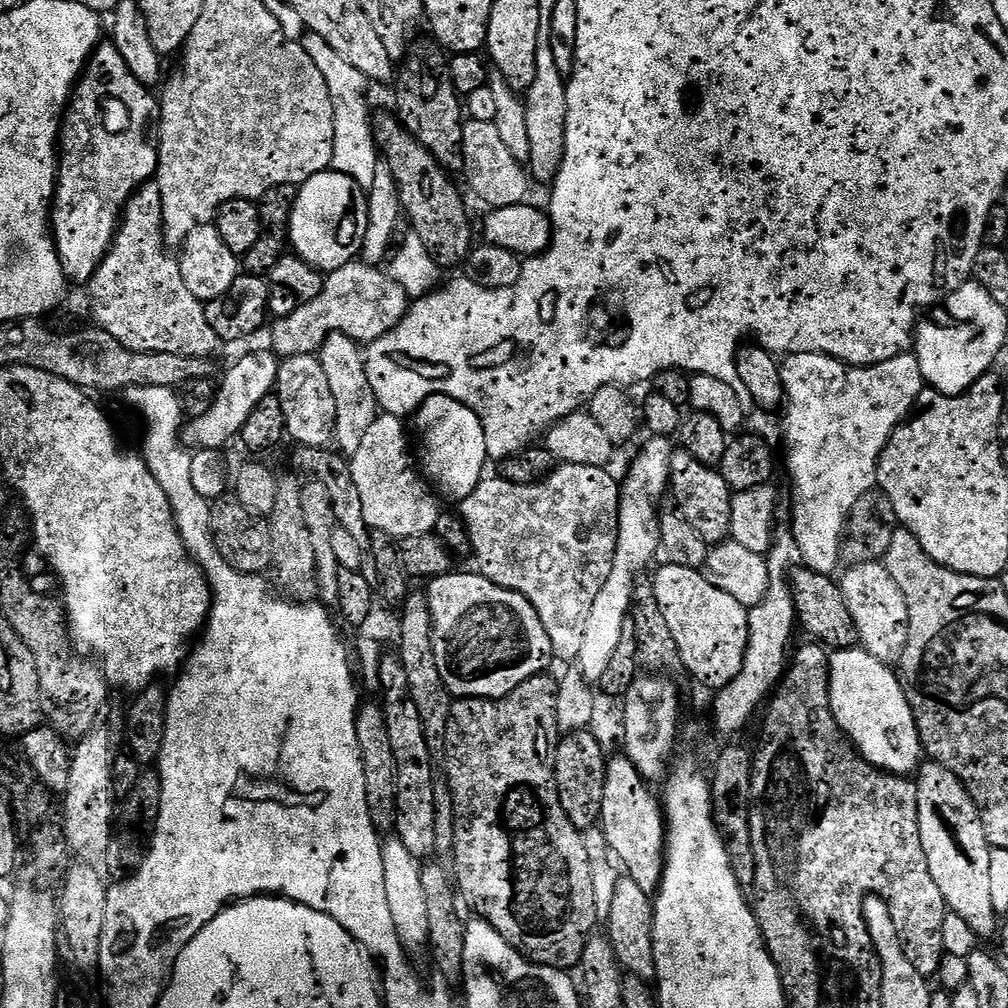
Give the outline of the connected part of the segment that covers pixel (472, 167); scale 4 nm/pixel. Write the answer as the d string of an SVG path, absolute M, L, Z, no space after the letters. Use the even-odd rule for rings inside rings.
M472 120L466 128L466 173L472 188L488 203L489 209L525 203L528 196L529 173L520 165L521 157L502 140L499 126L490 120Z

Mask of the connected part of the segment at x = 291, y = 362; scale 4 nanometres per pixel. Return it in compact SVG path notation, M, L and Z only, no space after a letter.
M319 355L287 357L281 363L280 376L276 380L275 391L280 397L282 408L286 414L287 435L293 436L297 445L327 449L333 443L336 435L336 399L334 398L334 390L330 388L330 378L327 377Z

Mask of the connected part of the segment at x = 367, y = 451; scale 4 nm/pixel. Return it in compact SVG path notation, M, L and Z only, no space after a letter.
M381 413L362 438L362 445L351 455L350 466L364 503L366 522L372 530L394 535L401 540L435 531L442 515L441 499L416 467L410 454L405 421Z

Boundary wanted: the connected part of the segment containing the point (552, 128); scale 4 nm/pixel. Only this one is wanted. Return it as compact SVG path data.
M544 46L541 47L540 53L538 54L538 74L534 78L534 82L532 83L531 88L527 89L526 92L526 119L529 126L529 142L528 145L530 147L530 157L532 156L532 168L530 164L530 172L533 177L541 176L542 179L548 180L548 182L555 181L560 167L564 164L564 151L565 144L567 142L567 130L568 130L568 80L566 79L565 69L560 65L559 62L556 61L554 54L552 53L551 47Z

